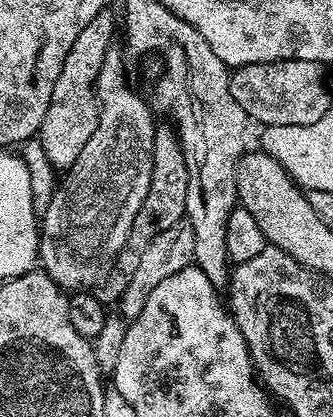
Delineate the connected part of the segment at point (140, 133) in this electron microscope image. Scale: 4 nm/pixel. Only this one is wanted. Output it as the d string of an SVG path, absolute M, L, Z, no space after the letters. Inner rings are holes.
M111 48L104 56L103 68L97 83L99 120L88 144L69 170L61 175L55 185L54 195L46 210L40 214L40 241L38 257L41 269L63 292L86 292L97 287L114 265L114 258L124 248L132 220L144 204L148 184L152 176L152 148L156 118L141 93L138 94L126 83L126 66L122 63L123 51Z

